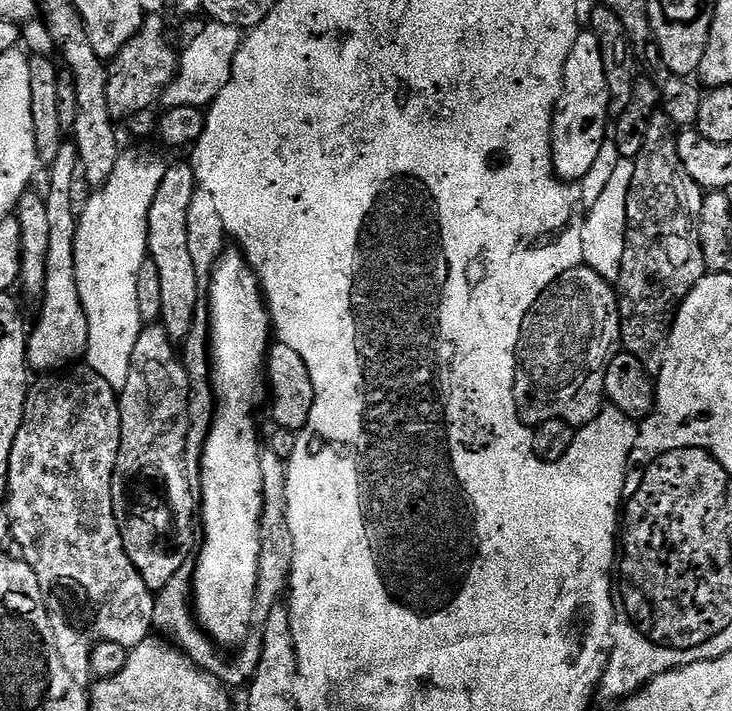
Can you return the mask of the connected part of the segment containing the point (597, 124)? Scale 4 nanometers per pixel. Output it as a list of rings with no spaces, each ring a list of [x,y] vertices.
[[[581,30],[574,38],[574,46],[570,46],[564,89],[552,111],[552,165],[560,179],[582,181],[590,166],[597,161],[598,152],[610,132],[609,102],[610,90],[606,86],[606,66],[602,66],[600,40],[591,30]]]

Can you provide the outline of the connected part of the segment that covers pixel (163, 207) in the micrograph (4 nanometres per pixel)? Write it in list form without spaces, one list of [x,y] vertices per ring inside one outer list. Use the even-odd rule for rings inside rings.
[[[165,182],[158,190],[156,201],[152,207],[152,218],[148,222],[148,254],[150,262],[158,268],[158,275],[162,282],[162,310],[159,323],[168,331],[168,337],[174,342],[182,342],[190,334],[194,314],[198,306],[198,278],[194,274],[194,262],[190,258],[188,227],[186,217],[190,215],[190,202],[198,191],[195,183],[172,184]]]

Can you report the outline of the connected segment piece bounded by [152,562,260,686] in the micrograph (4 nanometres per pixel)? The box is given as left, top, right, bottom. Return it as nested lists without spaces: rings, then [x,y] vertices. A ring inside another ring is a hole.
[[[186,562],[182,566],[182,570],[178,570],[174,574],[174,578],[170,578],[170,582],[166,582],[166,586],[155,593],[153,629],[169,644],[179,648],[185,656],[192,659],[201,672],[215,676],[225,685],[247,685],[251,681],[252,675],[256,673],[256,667],[260,661],[259,647],[255,643],[248,642],[243,645],[244,653],[237,660],[216,660],[218,645],[215,639],[200,627],[197,617],[194,615],[193,579],[193,565]]]

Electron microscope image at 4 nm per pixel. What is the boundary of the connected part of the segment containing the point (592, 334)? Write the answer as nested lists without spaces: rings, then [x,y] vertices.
[[[581,266],[566,270],[534,302],[522,322],[516,347],[516,380],[512,393],[520,419],[529,426],[551,420],[565,420],[583,426],[596,419],[606,404],[604,379],[608,364],[620,344],[620,301],[615,287],[594,269]]]

